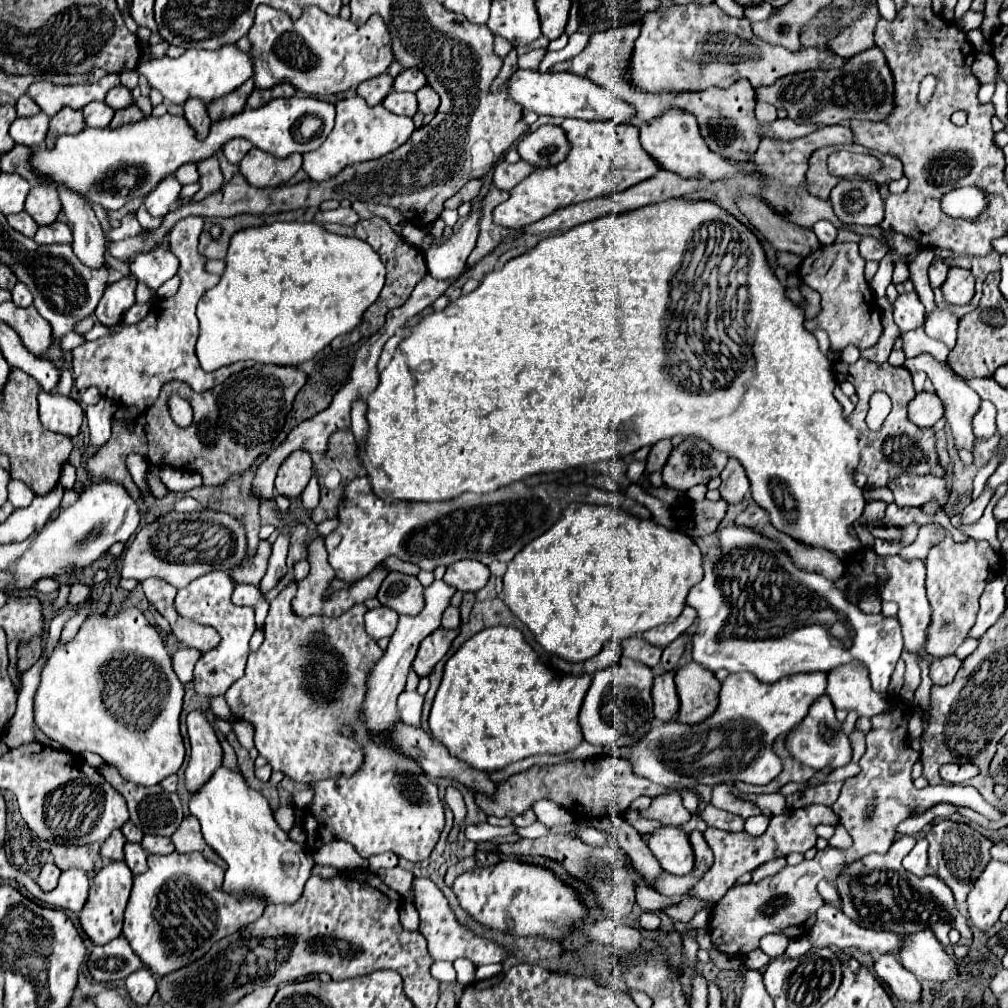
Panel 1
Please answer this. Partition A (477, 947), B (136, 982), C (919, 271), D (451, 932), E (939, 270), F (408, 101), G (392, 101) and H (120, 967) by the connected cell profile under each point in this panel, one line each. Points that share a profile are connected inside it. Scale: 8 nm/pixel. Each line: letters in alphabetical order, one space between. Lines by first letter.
A D
B
C
E
F G
H

